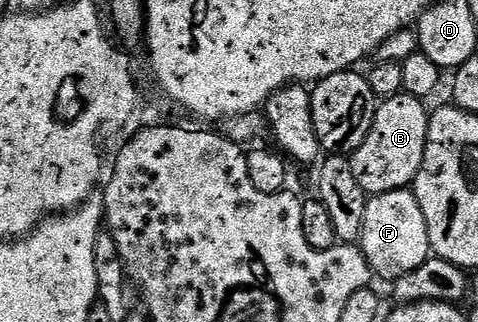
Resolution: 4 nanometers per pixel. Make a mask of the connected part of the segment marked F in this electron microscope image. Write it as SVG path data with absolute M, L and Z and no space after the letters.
M412 190L388 191L382 195L374 195L368 200L359 246L378 280L392 281L403 277L419 269L419 265L430 259L427 221L423 217L423 209L419 209L419 201Z

